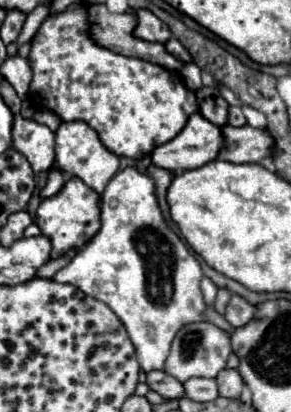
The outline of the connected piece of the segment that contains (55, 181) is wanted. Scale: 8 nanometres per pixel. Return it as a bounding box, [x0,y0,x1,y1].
[41,170,65,198]

